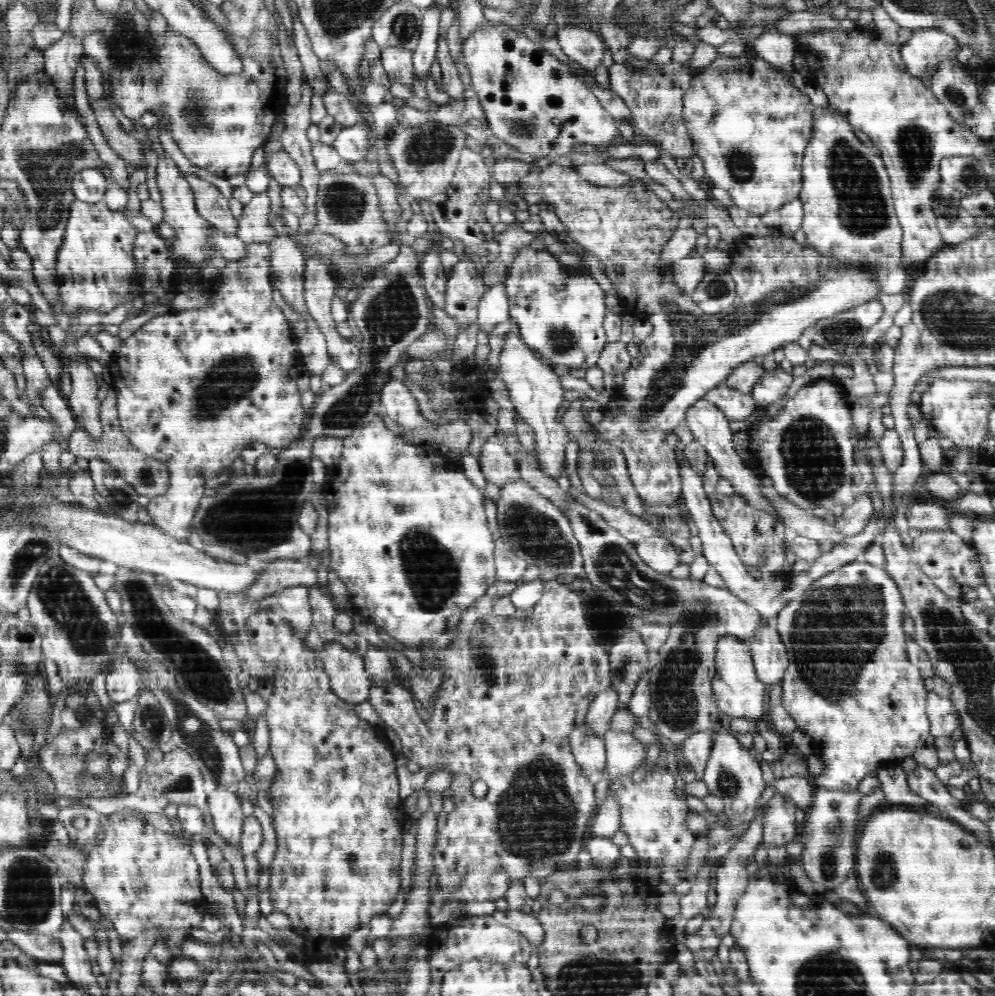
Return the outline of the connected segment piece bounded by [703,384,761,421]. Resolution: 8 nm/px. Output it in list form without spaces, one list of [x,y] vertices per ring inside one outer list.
[[[725,384],[710,390],[708,394],[704,394],[703,398],[720,408],[729,421],[745,420],[750,414],[761,407],[756,403],[751,393],[744,394]]]

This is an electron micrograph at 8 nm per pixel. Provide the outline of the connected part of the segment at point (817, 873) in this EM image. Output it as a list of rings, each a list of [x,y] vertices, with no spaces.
[[[816,788],[813,804],[805,813],[803,827],[797,833],[805,844],[800,863],[806,874],[828,890],[838,888],[848,874],[854,874],[855,846],[862,822],[858,821],[858,806],[863,795],[859,791],[845,792]]]

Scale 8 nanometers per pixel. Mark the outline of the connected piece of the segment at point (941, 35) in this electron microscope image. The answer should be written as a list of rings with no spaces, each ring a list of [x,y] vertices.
[[[937,28],[913,29],[911,38],[901,44],[902,60],[914,76],[932,78],[944,60],[956,60],[958,40]]]

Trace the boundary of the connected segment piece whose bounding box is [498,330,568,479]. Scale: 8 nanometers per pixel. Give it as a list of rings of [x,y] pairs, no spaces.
[[[511,330],[503,337],[498,379],[506,384],[515,410],[533,428],[534,450],[538,453],[540,469],[550,478],[556,478],[564,472],[564,446],[568,442],[566,427],[562,422],[556,422],[556,410],[562,404],[565,391],[560,386],[561,378],[554,373],[552,366],[540,361],[521,337]]]

